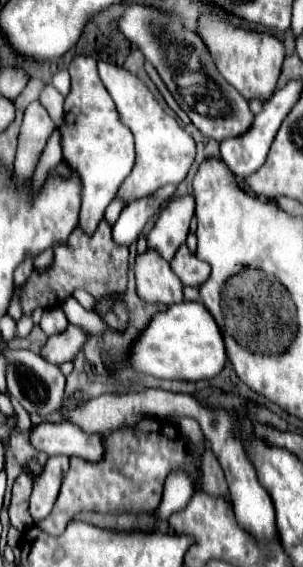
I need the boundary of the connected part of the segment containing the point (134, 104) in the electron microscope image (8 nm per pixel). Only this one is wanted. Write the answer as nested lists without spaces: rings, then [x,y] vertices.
[[[98,61],[98,73],[106,91],[116,103],[122,123],[130,127],[136,147],[136,165],[124,181],[124,185],[120,187],[118,199],[122,199],[124,203],[132,203],[140,197],[156,193],[160,187],[168,183],[182,183],[196,157],[194,139],[176,123],[174,117],[170,117],[160,107],[160,103],[154,99],[148,87],[136,75],[106,61]]]

